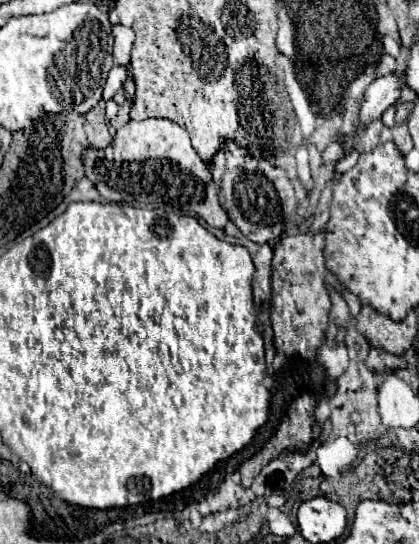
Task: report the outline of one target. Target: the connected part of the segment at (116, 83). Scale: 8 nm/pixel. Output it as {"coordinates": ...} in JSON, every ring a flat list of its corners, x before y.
{"coordinates":[[115,66,111,72,109,72,109,78,107,78,107,84,105,84,105,90,103,90,103,100,111,100,115,96,115,92,123,86,125,82,125,76,127,76,127,68,123,66]]}

